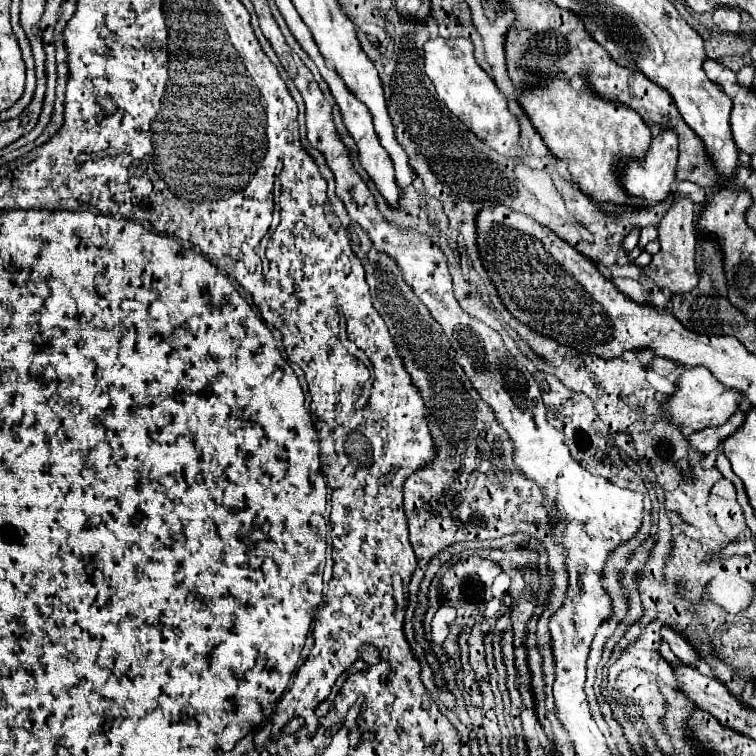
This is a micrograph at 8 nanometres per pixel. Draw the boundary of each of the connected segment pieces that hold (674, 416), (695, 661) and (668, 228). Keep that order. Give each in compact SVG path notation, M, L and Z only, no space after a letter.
M693 367L687 369L679 381L677 381L677 393L669 397L669 401L663 403L663 413L667 415L667 419L681 427L681 429L705 429L705 427L713 427L713 425L723 425L739 407L739 403L743 401L741 391L735 389L727 389L725 385L721 385L713 373L705 367Z
M663 627L663 629L661 629L661 635L663 635L663 639L671 645L673 653L683 661L683 665L697 667L697 665L701 663L699 653L697 653L697 651L679 635L679 633L675 633L675 631L669 629L669 627Z
M677 195L673 205L665 211L659 221L659 241L661 251L653 255L653 261L643 267L643 275L647 275L657 287L667 289L671 295L679 291L689 291L697 285L695 273L695 203L689 197Z

